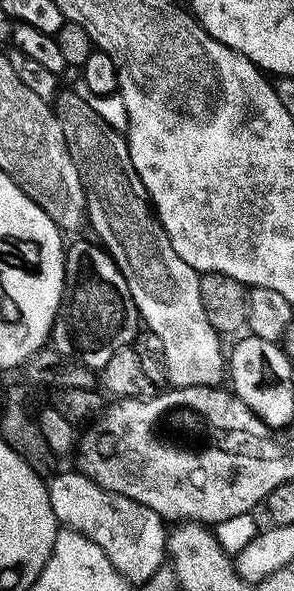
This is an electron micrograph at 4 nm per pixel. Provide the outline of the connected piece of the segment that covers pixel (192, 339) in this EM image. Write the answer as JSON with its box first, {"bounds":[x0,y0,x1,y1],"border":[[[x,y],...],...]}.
{"bounds":[53,90,225,389],"border":[[[64,90],[54,102],[53,108],[62,120],[65,143],[80,173],[84,195],[87,196],[86,220],[95,228],[94,236],[117,263],[119,270],[126,273],[129,291],[133,295],[133,303],[139,308],[142,324],[153,335],[157,335],[157,339],[161,339],[161,344],[165,346],[167,381],[181,389],[190,385],[222,386],[225,381],[225,345],[223,349],[219,342],[221,333],[205,317],[199,286],[201,275],[193,267],[189,267],[189,263],[185,263],[185,259],[181,259],[177,251],[173,251],[163,224],[156,217],[145,187],[137,175],[137,167],[133,167],[126,136],[105,123],[105,119],[101,119],[101,115],[93,111],[90,100],[71,91]]]}

